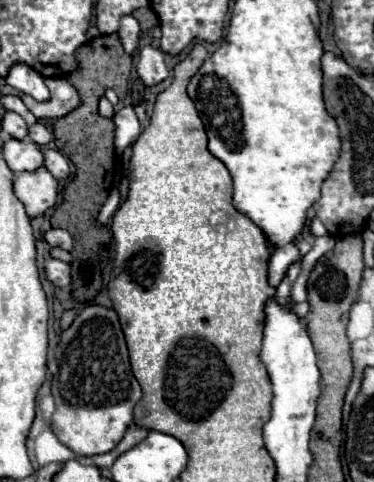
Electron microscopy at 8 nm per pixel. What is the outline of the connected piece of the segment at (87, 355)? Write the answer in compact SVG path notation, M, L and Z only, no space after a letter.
M86 306L74 318L72 326L62 332L56 348L56 364L58 374L52 380L56 402L50 420L52 432L78 458L112 452L132 424L132 410L142 398L140 384L130 370L118 314L112 308Z

